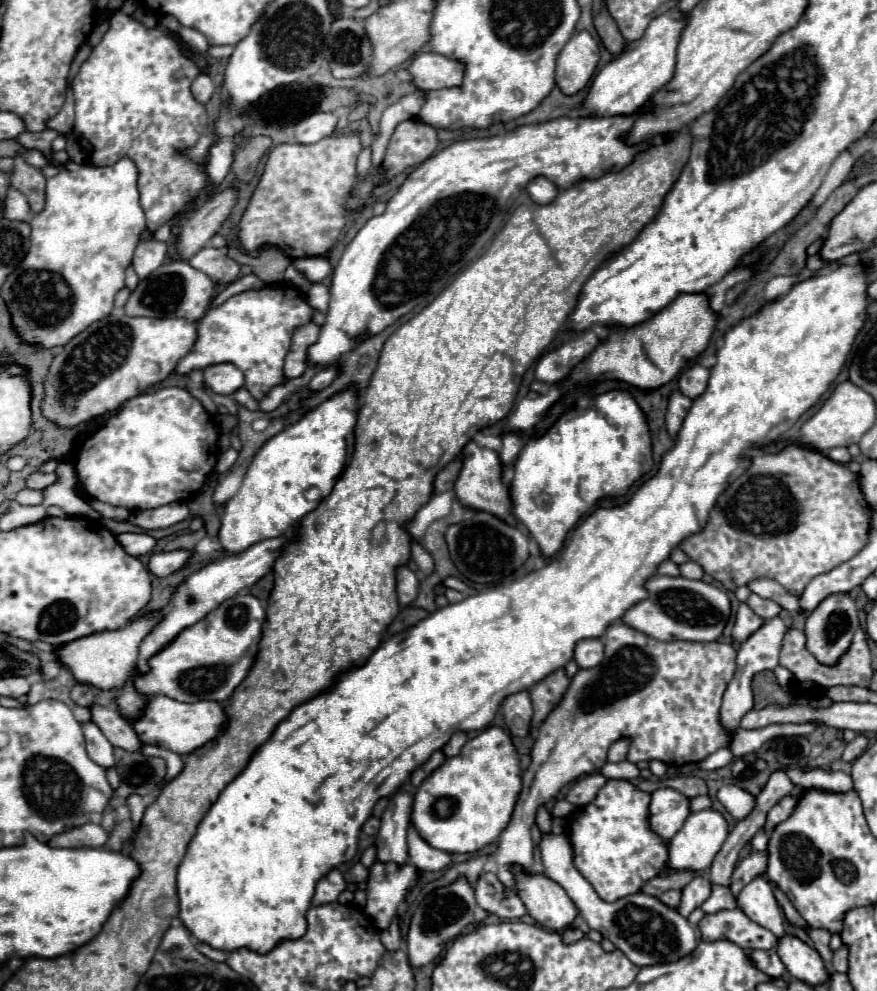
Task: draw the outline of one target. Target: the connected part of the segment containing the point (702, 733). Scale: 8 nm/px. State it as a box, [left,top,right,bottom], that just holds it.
[496,624,736,888]

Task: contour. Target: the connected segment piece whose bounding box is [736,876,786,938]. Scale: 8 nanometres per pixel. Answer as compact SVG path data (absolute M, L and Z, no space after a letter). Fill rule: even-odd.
M758 876L750 884L746 884L742 888L742 892L738 894L736 902L738 902L738 908L742 908L744 914L750 920L754 920L756 924L764 926L778 938L782 938L786 934L782 910L772 894L770 884L762 876Z

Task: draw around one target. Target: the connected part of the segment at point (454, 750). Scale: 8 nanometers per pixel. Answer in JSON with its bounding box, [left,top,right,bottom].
[442,732,466,756]

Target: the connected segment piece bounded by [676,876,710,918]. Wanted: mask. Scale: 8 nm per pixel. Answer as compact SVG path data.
M696 876L690 884L684 886L682 900L680 900L680 906L676 910L684 918L688 918L694 908L700 908L700 904L708 898L708 894L710 894L710 880L704 876Z

